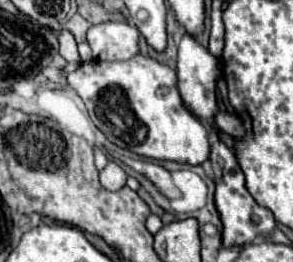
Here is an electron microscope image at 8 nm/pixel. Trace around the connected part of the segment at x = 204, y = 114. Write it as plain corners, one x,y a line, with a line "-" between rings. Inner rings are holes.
183,35
179,41
179,57
177,57
177,75
179,75
179,93
183,97
183,103
191,113
195,113
199,119
213,123
213,117
217,113
217,101
215,101
215,81
221,75
221,61
209,53
207,47
203,47
193,35

